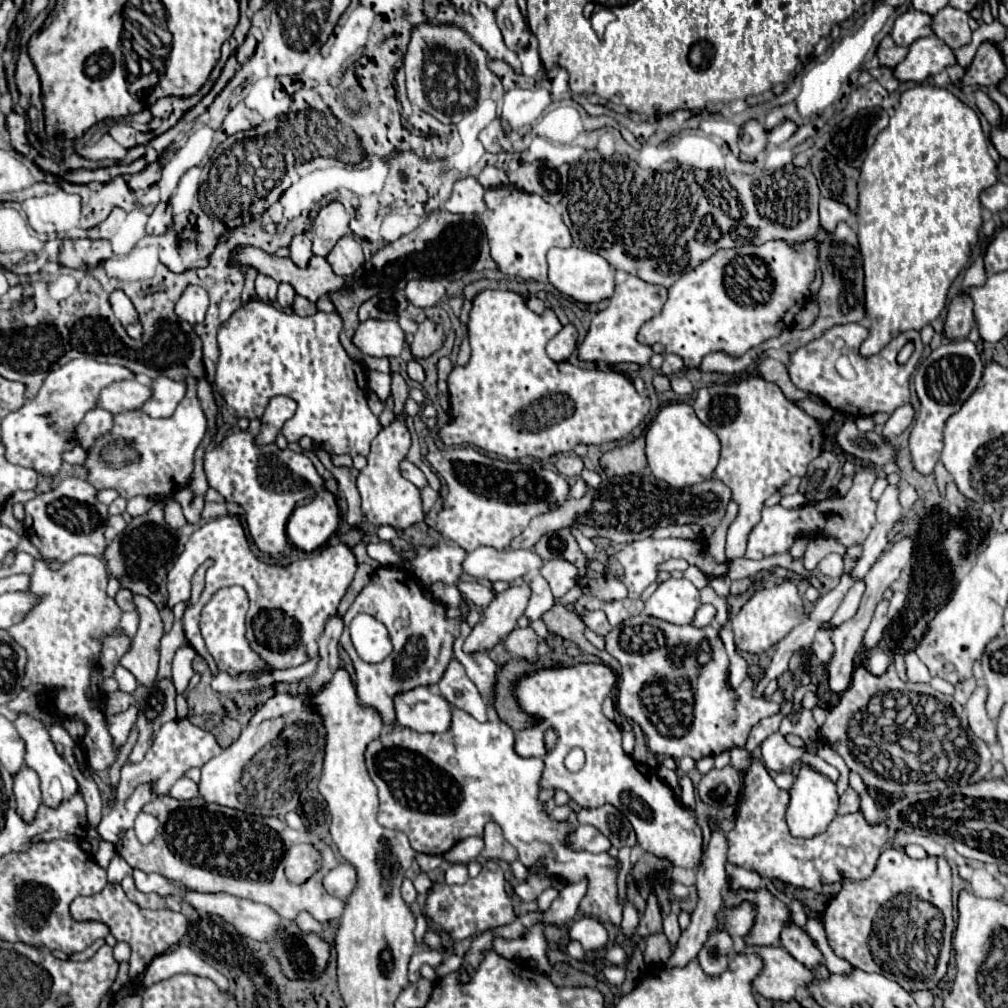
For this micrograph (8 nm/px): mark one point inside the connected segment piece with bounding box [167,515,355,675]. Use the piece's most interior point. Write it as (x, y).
(309, 591)

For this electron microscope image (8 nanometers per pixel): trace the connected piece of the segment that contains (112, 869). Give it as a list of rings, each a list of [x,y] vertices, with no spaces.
[[[115,855],[111,859],[111,865],[107,867],[107,880],[109,883],[120,884],[121,881],[128,875],[133,873],[133,868],[125,863],[125,859],[121,855]]]

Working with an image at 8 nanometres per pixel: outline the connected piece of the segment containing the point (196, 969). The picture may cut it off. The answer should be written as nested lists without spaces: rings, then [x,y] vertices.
[[[179,945],[177,949],[155,957],[143,975],[143,987],[161,981],[161,973],[197,973],[199,977],[207,977],[213,983],[217,983],[221,991],[227,991],[227,977],[213,969],[209,963],[205,963],[201,957],[197,957],[185,945]]]

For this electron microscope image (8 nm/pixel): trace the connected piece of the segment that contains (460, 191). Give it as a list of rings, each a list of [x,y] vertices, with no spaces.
[[[463,179],[457,181],[453,187],[453,195],[447,201],[449,213],[459,215],[481,215],[485,213],[485,201],[483,201],[485,189],[479,185],[477,179]]]

